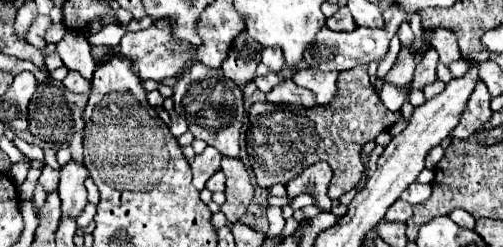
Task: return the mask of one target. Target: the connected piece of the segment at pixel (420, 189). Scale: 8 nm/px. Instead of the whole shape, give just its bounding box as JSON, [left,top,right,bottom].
[401,182,431,204]

